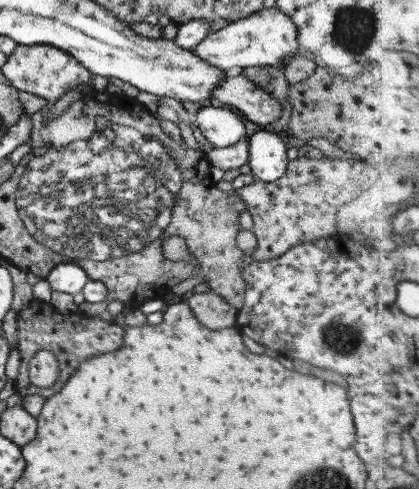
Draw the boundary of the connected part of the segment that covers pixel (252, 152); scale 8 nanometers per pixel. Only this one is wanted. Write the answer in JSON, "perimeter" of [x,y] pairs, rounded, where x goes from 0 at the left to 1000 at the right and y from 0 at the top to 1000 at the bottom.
{"perimeter":[[[632,264],[589,280],[594,339],[611,368],[659,374],[678,362],[690,331],[685,301],[668,278]]]}

